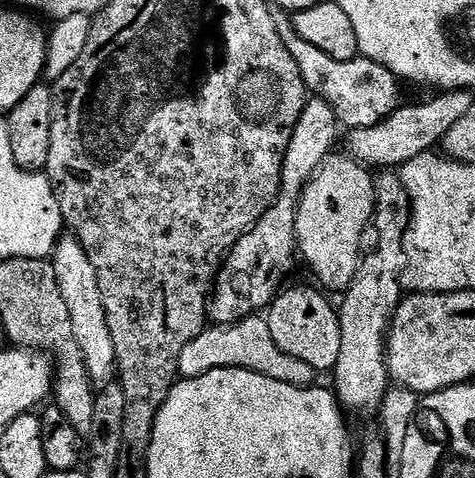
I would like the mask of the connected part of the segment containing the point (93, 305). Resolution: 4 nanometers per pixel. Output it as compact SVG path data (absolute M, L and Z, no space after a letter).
M70 233L60 238L50 264L57 277L57 286L61 289L61 298L69 308L69 317L73 317L73 337L77 337L77 345L81 345L81 353L85 357L85 369L96 388L102 389L107 384L116 382L119 362L117 349L113 349L113 333L109 333L105 317L105 301L101 297L101 285L97 285L97 273L93 270L89 257L85 257L83 246Z

